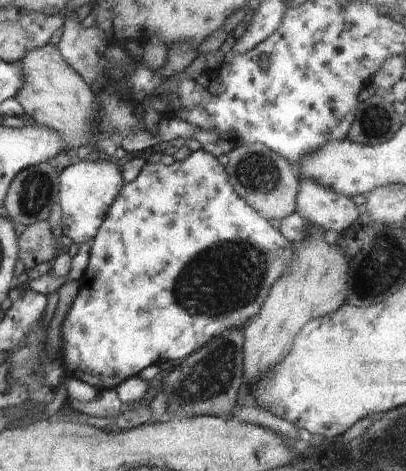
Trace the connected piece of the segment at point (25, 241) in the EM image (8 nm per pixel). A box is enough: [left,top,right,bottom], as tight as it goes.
[19,220,59,269]

